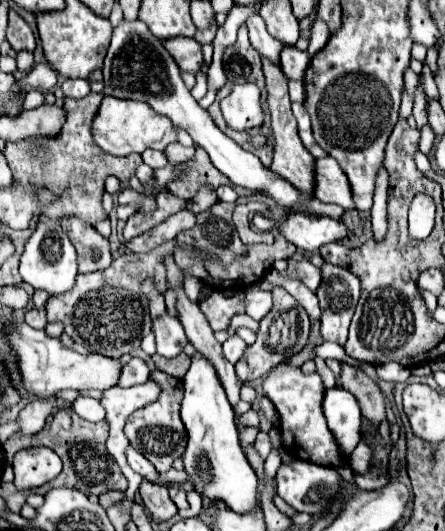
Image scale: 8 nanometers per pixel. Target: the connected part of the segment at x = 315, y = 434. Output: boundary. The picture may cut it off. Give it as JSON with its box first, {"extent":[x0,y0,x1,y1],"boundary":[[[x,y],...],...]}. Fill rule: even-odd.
{"extent":[262,362,346,468],"boundary":[[[288,362],[278,364],[262,384],[264,396],[274,404],[278,416],[280,416],[280,436],[284,450],[300,460],[316,462],[320,466],[336,468],[346,462],[346,456],[340,452],[338,442],[334,440],[334,434],[326,426],[326,418],[322,412],[322,400],[324,400],[324,384],[318,372],[304,374],[302,368],[294,368]]]}

